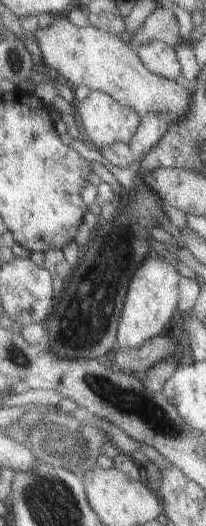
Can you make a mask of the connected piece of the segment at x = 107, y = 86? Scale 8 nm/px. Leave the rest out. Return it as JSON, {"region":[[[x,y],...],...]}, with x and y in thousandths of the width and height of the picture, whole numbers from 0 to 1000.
{"region":[[[286,30],[277,38],[248,38],[228,53],[175,55],[146,68],[175,72],[204,120],[267,133],[286,150],[325,156],[345,167],[408,162],[432,173],[485,173],[675,221],[791,215],[825,236],[913,215],[913,171],[845,152],[718,137],[665,112],[646,89],[563,67],[442,49],[379,53],[340,46],[316,30]]]}

